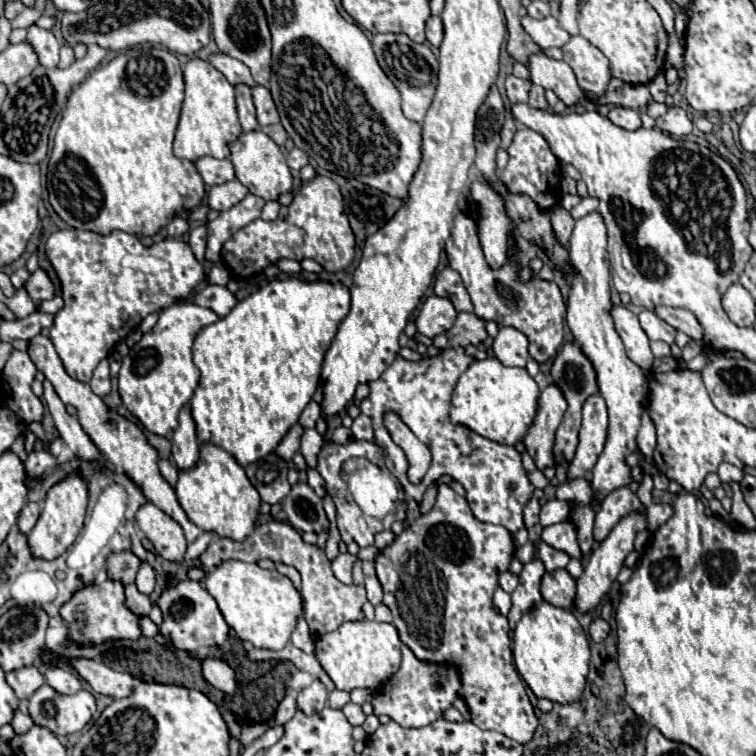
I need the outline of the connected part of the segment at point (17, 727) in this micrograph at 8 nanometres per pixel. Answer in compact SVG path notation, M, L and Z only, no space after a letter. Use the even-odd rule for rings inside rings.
M16 709L16 711L14 711L14 717L12 717L12 727L14 727L14 731L16 731L16 733L24 733L26 729L30 729L30 725L34 725L34 721L32 721L26 713L22 713L20 709Z

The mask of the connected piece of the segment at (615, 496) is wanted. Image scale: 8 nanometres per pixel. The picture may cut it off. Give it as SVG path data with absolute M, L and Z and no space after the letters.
M630 485L614 489L600 505L600 511L596 513L596 523L594 523L594 537L596 541L602 541L606 533L626 515L632 511L644 509L644 505L638 501L636 493L630 489Z

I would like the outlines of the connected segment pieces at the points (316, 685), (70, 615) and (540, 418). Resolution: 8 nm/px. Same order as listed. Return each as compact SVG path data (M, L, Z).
M312 681L312 685L304 687L300 693L298 693L298 709L304 711L304 713L316 713L318 709L322 709L326 705L326 699L328 699L328 689L322 681Z
M106 579L104 583L92 583L78 589L60 609L60 617L68 625L68 639L74 645L94 647L104 645L108 641L138 641L142 637L140 617L126 607L124 585L114 579Z
M550 383L538 399L538 413L534 417L534 423L526 431L524 445L530 457L534 459L538 469L546 469L554 465L554 455L552 455L552 443L554 443L554 433L566 413L566 399L556 383Z

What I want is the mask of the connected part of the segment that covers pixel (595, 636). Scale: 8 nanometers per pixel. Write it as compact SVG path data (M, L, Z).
M596 617L592 621L592 625L590 625L590 637L592 637L592 641L594 643L602 643L608 637L608 633L610 633L610 625L604 619Z

